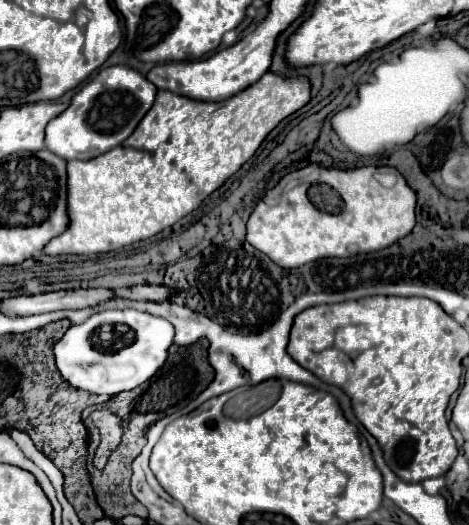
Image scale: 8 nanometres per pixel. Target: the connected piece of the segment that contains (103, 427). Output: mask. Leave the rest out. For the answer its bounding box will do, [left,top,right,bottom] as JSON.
[90,409,122,470]

